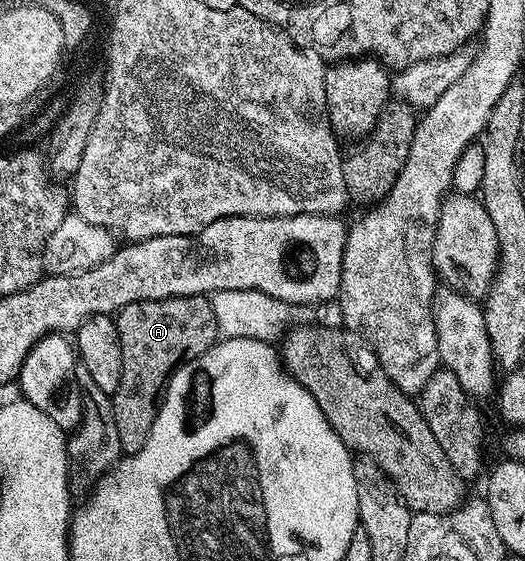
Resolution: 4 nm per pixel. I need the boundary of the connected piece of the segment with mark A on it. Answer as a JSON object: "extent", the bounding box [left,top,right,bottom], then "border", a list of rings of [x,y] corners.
{"extent":[110,296,221,454],"border":[[[206,296],[129,303],[114,314],[114,319],[117,339],[121,339],[121,384],[110,396],[120,447],[124,454],[129,454],[145,447],[171,374],[184,358],[209,351],[221,334]]]}

